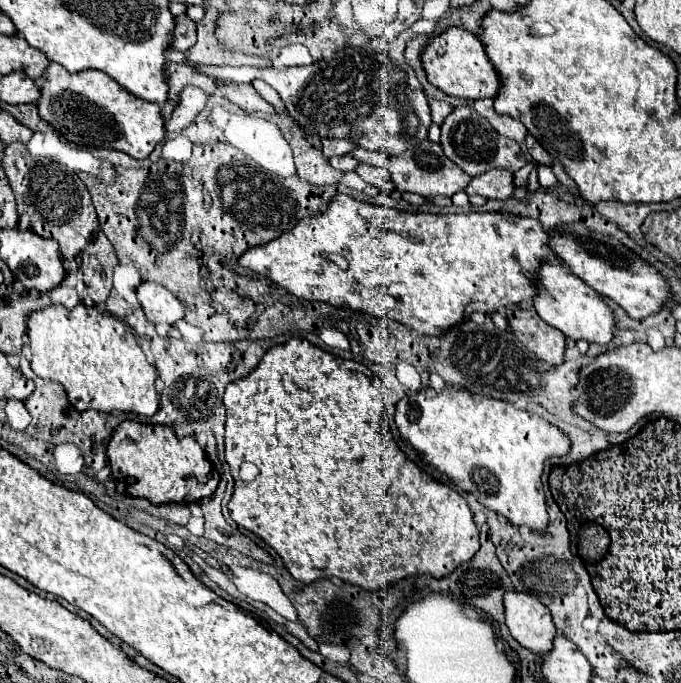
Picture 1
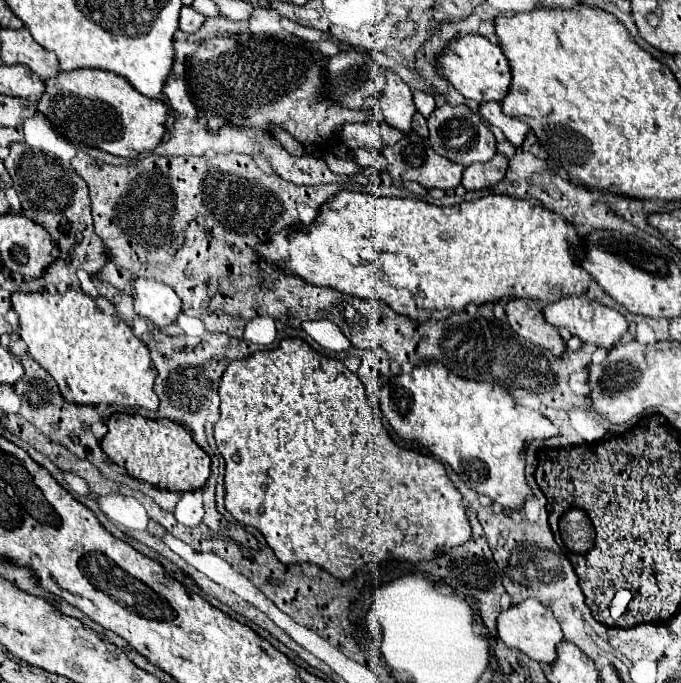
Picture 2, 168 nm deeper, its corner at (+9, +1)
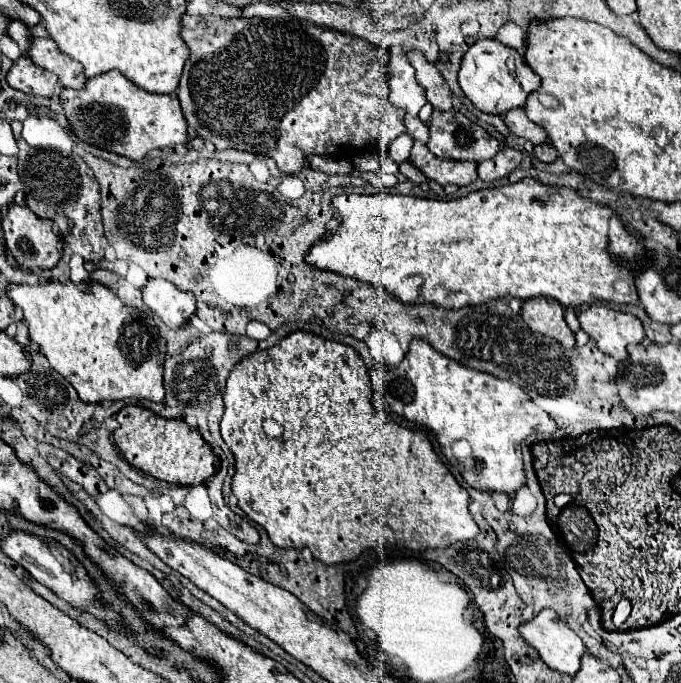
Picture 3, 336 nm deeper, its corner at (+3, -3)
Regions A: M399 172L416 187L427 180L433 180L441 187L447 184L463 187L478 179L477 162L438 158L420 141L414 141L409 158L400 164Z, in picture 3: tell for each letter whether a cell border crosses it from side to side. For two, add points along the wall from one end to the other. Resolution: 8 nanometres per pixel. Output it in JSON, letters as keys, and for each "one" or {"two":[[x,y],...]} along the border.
{"A":{"two":[[406,161],[409,161],[427,179]]}}

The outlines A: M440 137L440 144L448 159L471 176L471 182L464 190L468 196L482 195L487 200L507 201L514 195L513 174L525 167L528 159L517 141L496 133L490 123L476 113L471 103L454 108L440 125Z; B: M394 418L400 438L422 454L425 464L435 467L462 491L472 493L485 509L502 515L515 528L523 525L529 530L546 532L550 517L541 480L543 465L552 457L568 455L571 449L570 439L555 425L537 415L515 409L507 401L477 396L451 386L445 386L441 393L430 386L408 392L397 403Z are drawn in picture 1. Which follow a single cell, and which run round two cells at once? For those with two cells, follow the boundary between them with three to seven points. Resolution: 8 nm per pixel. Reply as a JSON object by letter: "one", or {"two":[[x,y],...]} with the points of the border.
{"A":{"two":[[513,173],[505,168],[497,167],[476,174],[471,178]]},"B":"one"}

